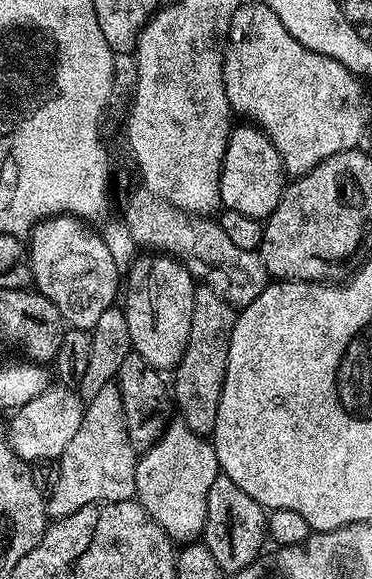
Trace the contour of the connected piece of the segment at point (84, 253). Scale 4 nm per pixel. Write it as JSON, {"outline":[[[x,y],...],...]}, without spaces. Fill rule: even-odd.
{"outline":[[[72,215],[51,217],[48,221],[42,221],[41,224],[35,226],[33,230],[31,230],[31,236],[27,241],[29,246],[29,265],[33,269],[33,285],[35,286],[36,292],[43,294],[47,299],[51,299],[51,303],[55,303],[55,307],[59,307],[59,311],[66,322],[76,330],[92,330],[93,325],[99,323],[99,315],[103,315],[103,311],[114,308],[116,301],[113,300],[115,300],[116,297],[118,300],[119,297],[119,289],[117,293],[117,276],[119,276],[119,270],[115,263],[115,259],[111,255],[111,251],[107,251],[107,243],[105,242],[104,236],[102,236],[100,232],[92,233],[85,225],[88,224],[86,224],[82,218],[74,217]]]}

